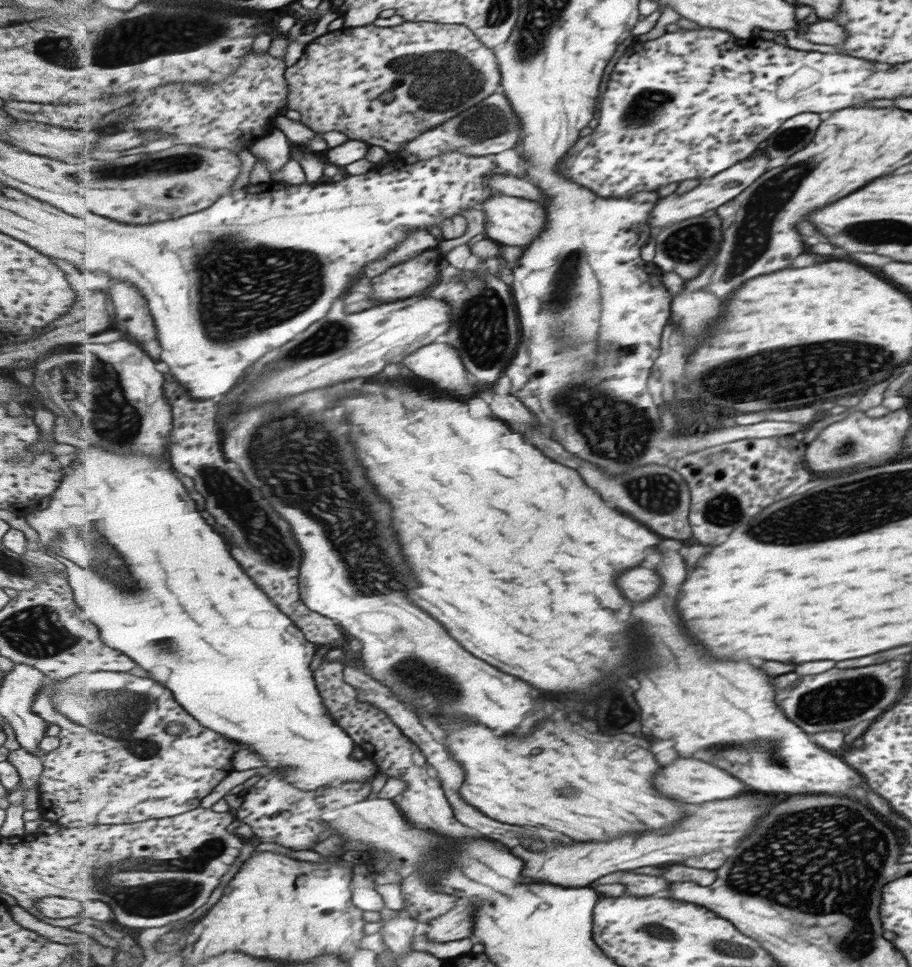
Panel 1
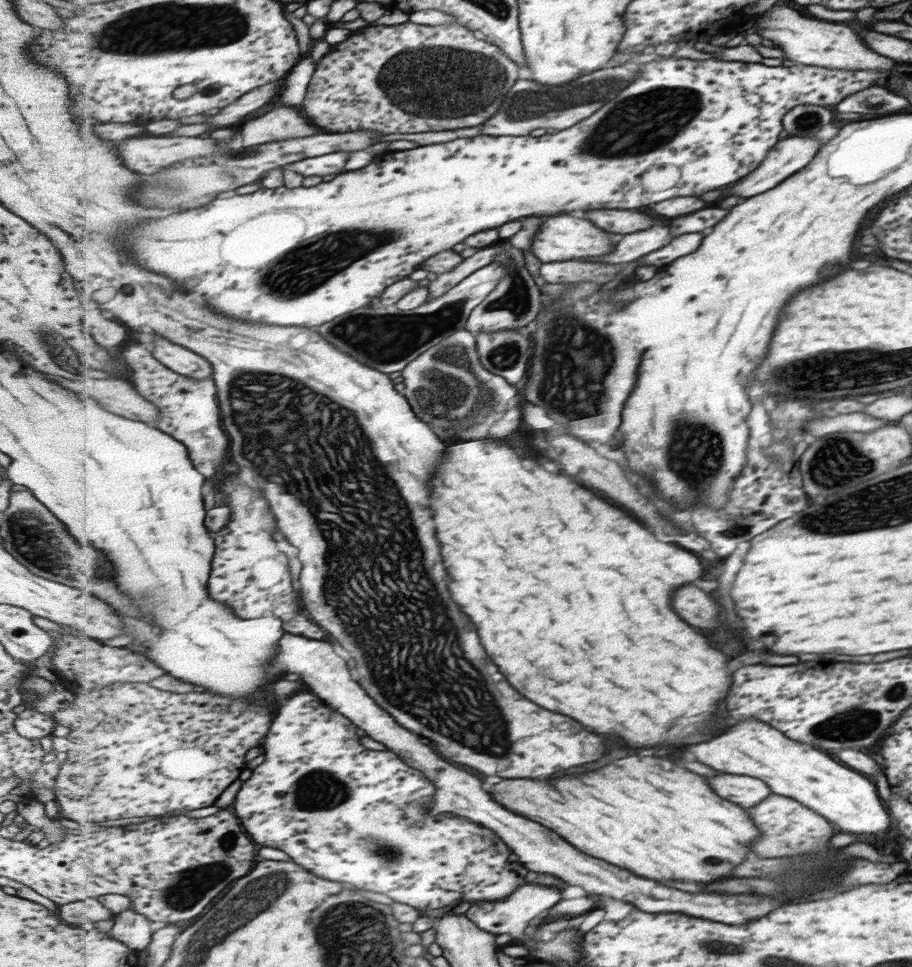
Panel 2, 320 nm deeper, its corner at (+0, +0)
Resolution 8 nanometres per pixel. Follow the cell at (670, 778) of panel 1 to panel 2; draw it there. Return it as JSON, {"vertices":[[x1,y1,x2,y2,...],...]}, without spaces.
{"vertices":[[721,774,715,778,709,778,713,782,713,790,721,794,723,798,729,798,731,802,737,802,745,808,759,804,769,796,769,788,765,782,749,776,735,776,735,774]]}

